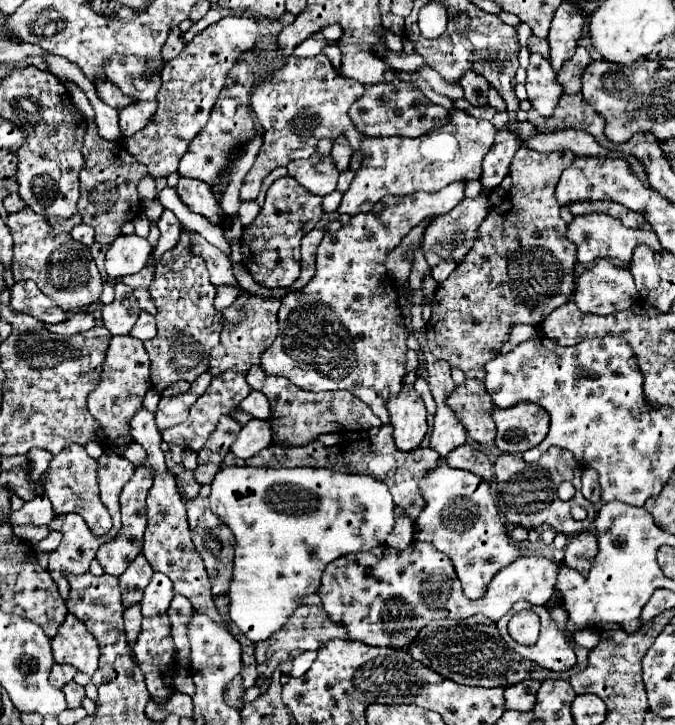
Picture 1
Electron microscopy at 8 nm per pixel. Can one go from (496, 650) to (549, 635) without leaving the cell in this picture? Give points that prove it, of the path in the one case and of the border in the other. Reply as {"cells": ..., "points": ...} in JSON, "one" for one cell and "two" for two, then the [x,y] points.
{"cells":"two","points":[[498,627],[498,631],[506,645],[509,645],[522,657],[534,661],[540,667],[551,670]]}

